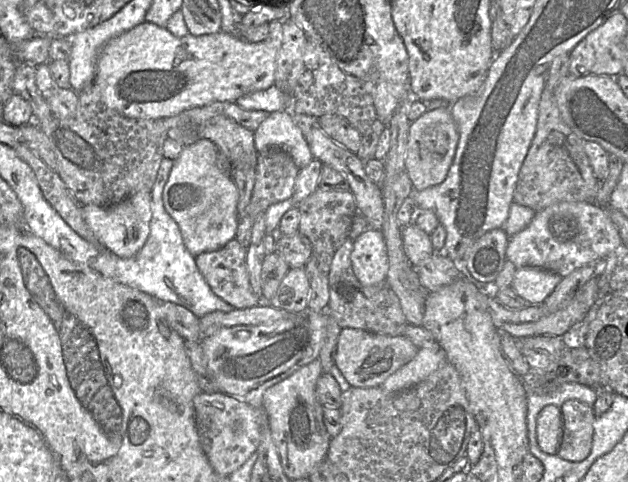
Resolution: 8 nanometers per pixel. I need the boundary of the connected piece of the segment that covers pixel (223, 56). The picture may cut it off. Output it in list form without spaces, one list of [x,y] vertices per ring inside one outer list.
[[[273,20],[269,22],[268,29],[268,37],[264,41],[250,43],[222,30],[201,36],[188,33],[176,37],[166,27],[144,22],[103,46],[97,61],[94,84],[99,88],[107,107],[132,119],[167,118],[213,102],[235,102],[239,97],[274,84],[276,61],[283,39],[282,24]]]

